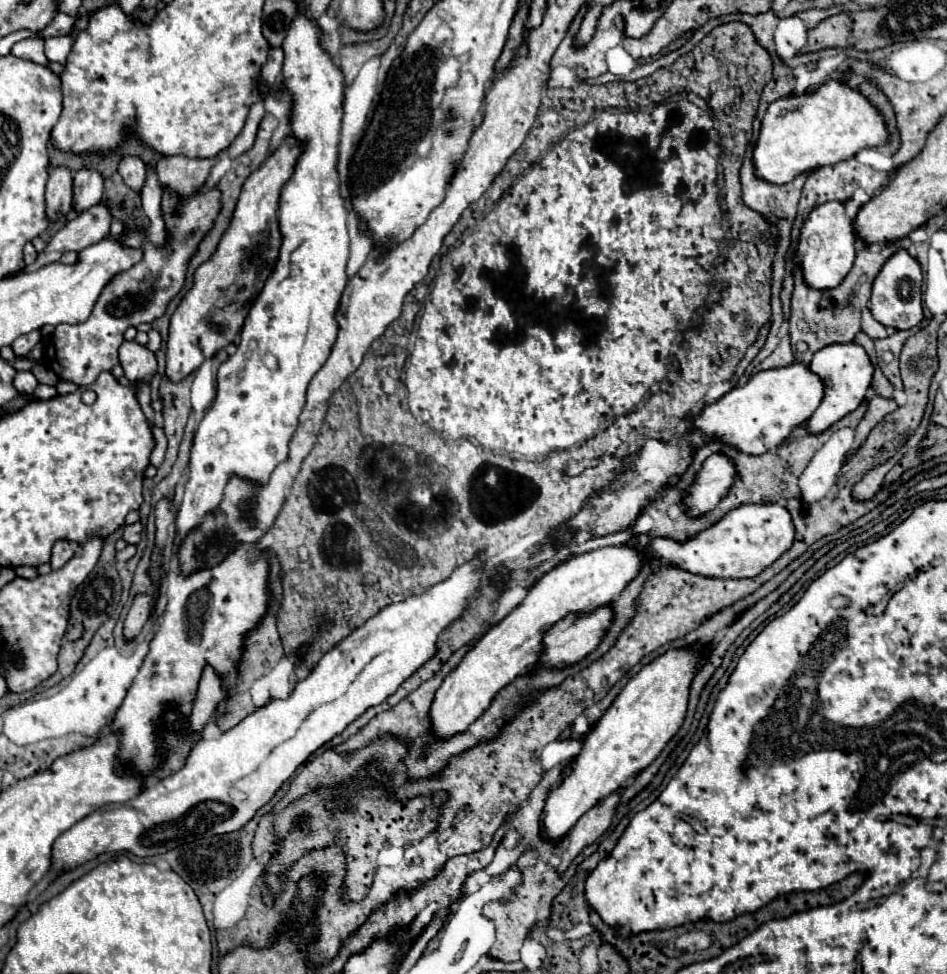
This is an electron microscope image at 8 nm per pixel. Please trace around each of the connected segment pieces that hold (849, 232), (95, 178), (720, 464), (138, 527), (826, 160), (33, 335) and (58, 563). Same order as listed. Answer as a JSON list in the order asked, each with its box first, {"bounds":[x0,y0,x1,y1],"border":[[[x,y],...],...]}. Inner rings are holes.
[{"bounds":[798,201,856,289],"border":[[[828,201],[818,205],[802,225],[800,241],[798,241],[798,255],[802,257],[804,279],[814,289],[832,289],[840,285],[840,281],[848,275],[854,265],[856,249],[854,249],[854,221],[846,215],[846,209],[840,201]]]},{"bounds":[72,171,102,213],"border":[[[98,171],[74,173],[74,199],[72,205],[78,213],[90,209],[102,199],[102,177]]]},{"bounds":[684,453,736,515],"border":[[[716,453],[708,457],[690,489],[690,495],[684,499],[688,513],[704,515],[706,511],[714,509],[732,487],[734,475],[736,475],[736,467],[726,455]]]},{"bounds":[122,521,142,545],"border":[[[138,521],[138,523],[134,523],[134,525],[126,525],[122,537],[124,537],[128,543],[138,545],[138,543],[140,543],[140,535],[142,535],[142,523]]]},{"bounds":[754,79,890,185],"border":[[[830,79],[812,93],[788,95],[768,107],[754,149],[754,167],[760,179],[782,185],[816,167],[846,161],[862,149],[888,141],[890,133],[880,109],[846,81]]]},{"bounds":[12,331,40,357],"border":[[[30,331],[30,333],[14,339],[12,351],[14,351],[16,357],[26,357],[38,345],[38,341],[40,341],[40,331]]]},{"bounds":[50,541,74,571],"border":[[[58,541],[54,543],[54,551],[52,551],[52,559],[50,559],[50,565],[54,571],[62,569],[70,559],[74,557],[74,549],[68,541]]]}]

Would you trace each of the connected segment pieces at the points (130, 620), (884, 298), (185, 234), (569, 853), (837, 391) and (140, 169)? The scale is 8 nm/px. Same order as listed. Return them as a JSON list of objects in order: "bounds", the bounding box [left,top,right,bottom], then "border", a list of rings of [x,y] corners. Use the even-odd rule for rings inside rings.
[{"bounds":[124,595,150,641],"border":[[[138,595],[134,599],[130,611],[128,611],[126,621],[124,621],[124,635],[126,635],[128,641],[134,639],[140,633],[142,625],[148,619],[148,613],[150,613],[150,597],[148,595]]]},{"bounds":[870,249,924,329],"border":[[[898,249],[880,269],[878,277],[872,285],[872,299],[870,299],[870,311],[876,321],[880,321],[886,327],[894,329],[910,329],[916,327],[924,315],[922,315],[922,269],[920,263],[908,255],[906,249]]]},{"bounds":[44,185,222,387],"border":[[[214,185],[206,187],[204,191],[194,191],[192,195],[182,197],[170,187],[162,187],[160,211],[168,233],[164,245],[154,245],[148,239],[146,231],[140,229],[122,233],[122,243],[134,249],[142,249],[144,257],[128,271],[122,271],[122,275],[110,279],[102,295],[98,297],[92,315],[84,323],[60,323],[56,327],[46,347],[48,357],[44,357],[44,363],[62,381],[72,381],[80,387],[94,383],[102,371],[110,371],[114,365],[118,365],[118,349],[124,341],[124,331],[128,327],[152,323],[164,315],[168,303],[180,293],[186,283],[190,259],[194,257],[202,239],[212,231],[214,221],[222,211],[222,193]]]},{"bounds":[558,789,624,871],"border":[[[616,789],[578,819],[578,823],[572,827],[572,831],[562,843],[562,863],[558,865],[558,871],[564,871],[586,845],[594,843],[610,827],[612,815],[616,811],[616,805],[620,803],[622,793],[624,789]]]},{"bounds":[800,343,874,435],"border":[[[834,343],[834,345],[820,349],[818,353],[814,353],[814,359],[808,365],[808,369],[822,379],[824,399],[822,399],[820,407],[812,413],[812,417],[806,423],[802,423],[800,427],[810,435],[820,435],[828,427],[832,427],[836,421],[840,421],[844,415],[854,411],[864,401],[864,395],[866,395],[870,381],[872,381],[874,367],[872,367],[866,351],[860,345],[856,345],[856,343]]]},{"bounds":[120,157,146,193],"border":[[[124,157],[120,163],[120,175],[124,183],[134,191],[140,193],[146,181],[146,165],[138,157]]]}]

